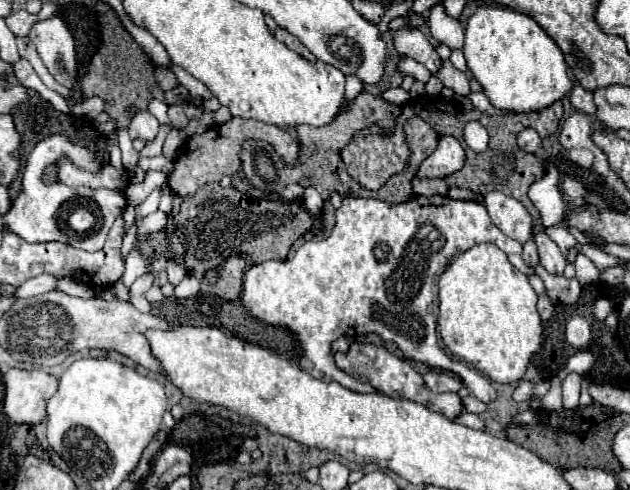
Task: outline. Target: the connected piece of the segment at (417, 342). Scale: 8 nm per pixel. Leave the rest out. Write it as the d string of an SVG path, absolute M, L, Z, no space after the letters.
M344 197L342 207L336 211L336 227L330 237L322 243L304 243L292 259L284 261L264 261L248 269L244 277L244 307L260 321L276 327L288 327L302 345L300 366L320 379L320 381L336 381L342 387L356 391L356 393L372 393L374 389L368 383L356 381L354 377L346 375L342 369L332 365L330 343L338 337L354 337L364 333L376 333L384 341L394 341L398 349L440 371L452 371L458 375L468 391L484 403L494 401L494 387L484 377L478 375L474 369L468 369L466 363L452 361L446 353L438 347L436 335L436 319L438 319L438 279L452 263L452 257L458 253L468 251L478 243L496 243L506 255L508 261L522 273L532 273L532 269L522 261L522 245L508 235L504 235L488 217L486 207L478 201L454 201L450 197L420 197L410 199L400 205L388 205L386 201L376 199L352 199Z

